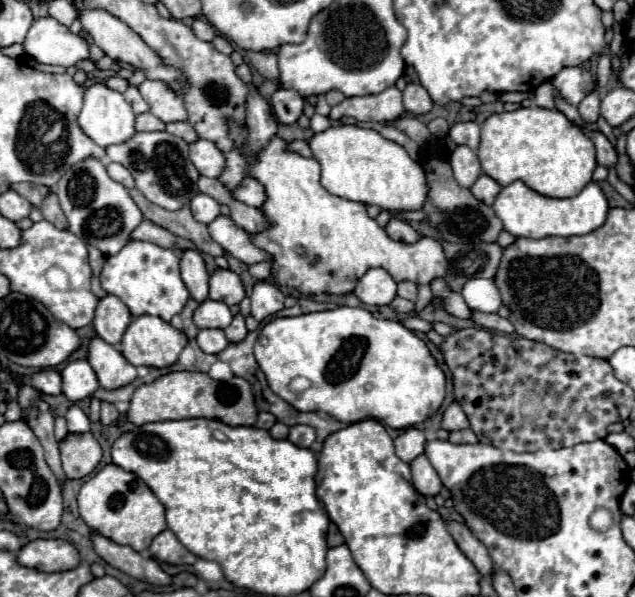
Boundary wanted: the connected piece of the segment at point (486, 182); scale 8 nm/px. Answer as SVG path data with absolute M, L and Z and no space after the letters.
M481 174L477 180L475 180L475 186L471 186L471 194L475 196L475 198L479 198L481 202L485 202L485 204L493 204L493 200L495 200L495 196L499 194L499 190L501 190L501 186L491 178L491 176L487 176L487 174Z

